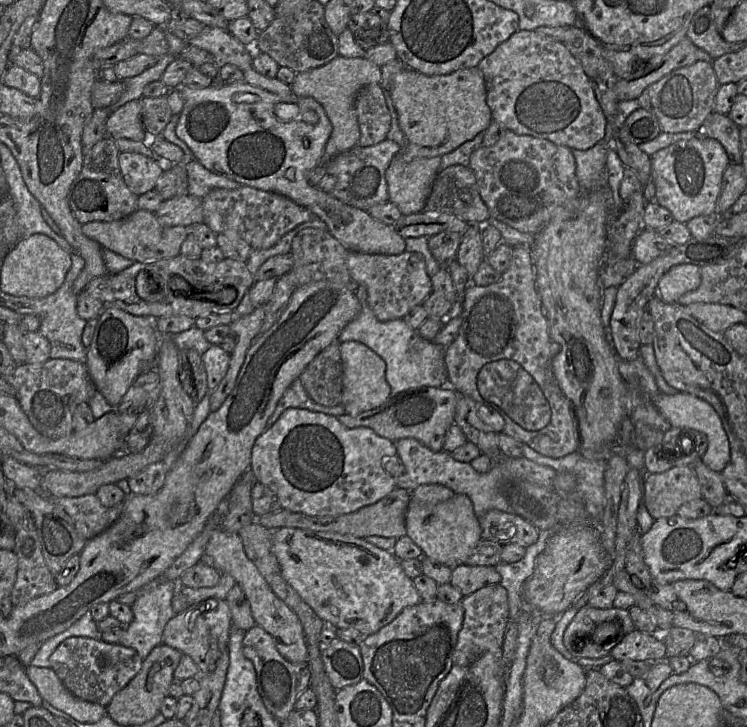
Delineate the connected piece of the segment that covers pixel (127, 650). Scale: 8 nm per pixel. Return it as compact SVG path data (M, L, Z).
M80 636L64 640L50 656L50 667L74 696L105 707L141 670L142 663L133 648Z

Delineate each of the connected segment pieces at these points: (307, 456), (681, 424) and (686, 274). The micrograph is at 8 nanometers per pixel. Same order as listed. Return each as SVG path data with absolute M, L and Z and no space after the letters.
M289 408L284 411L271 427L268 427L256 439L252 448L251 462L248 471L252 473L256 482L261 483L272 490L279 501L281 509L302 513L308 516L340 516L355 512L362 507L372 505L388 495L397 487L397 483L403 474L404 467L397 455L394 443L387 438L377 435L371 428L347 428L334 415L314 412L308 409Z
M660 393L653 397L652 403L674 428L689 429L704 435L707 448L701 460L714 471L721 472L730 461L730 445L722 421L715 409L706 401L687 393L674 395Z
M683 263L672 266L660 278L656 296L666 303L677 303L685 293L695 290L701 281L698 265Z

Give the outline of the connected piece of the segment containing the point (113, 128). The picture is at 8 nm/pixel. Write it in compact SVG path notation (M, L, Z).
M139 100L127 102L106 119L107 138L126 138L145 142L149 136L146 133L141 119L141 104Z

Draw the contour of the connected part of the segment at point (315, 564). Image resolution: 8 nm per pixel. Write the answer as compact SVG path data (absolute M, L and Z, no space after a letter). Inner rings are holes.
M283 527L273 531L272 551L287 583L325 625L334 629L354 629L363 636L368 636L392 622L406 607L422 602L413 580L405 574L400 560L392 552L378 548L364 539L338 533Z

